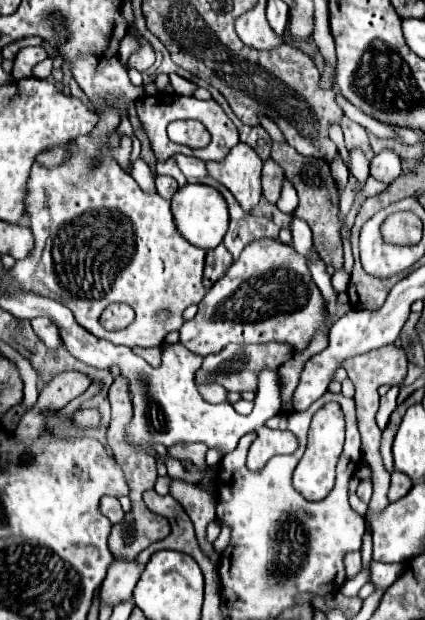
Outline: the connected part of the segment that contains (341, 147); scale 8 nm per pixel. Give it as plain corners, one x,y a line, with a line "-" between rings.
333,128
333,130
329,130
329,137
333,142
337,144
338,150
343,158
345,165
348,167
348,150
345,147
344,136
342,130
337,130
337,128

